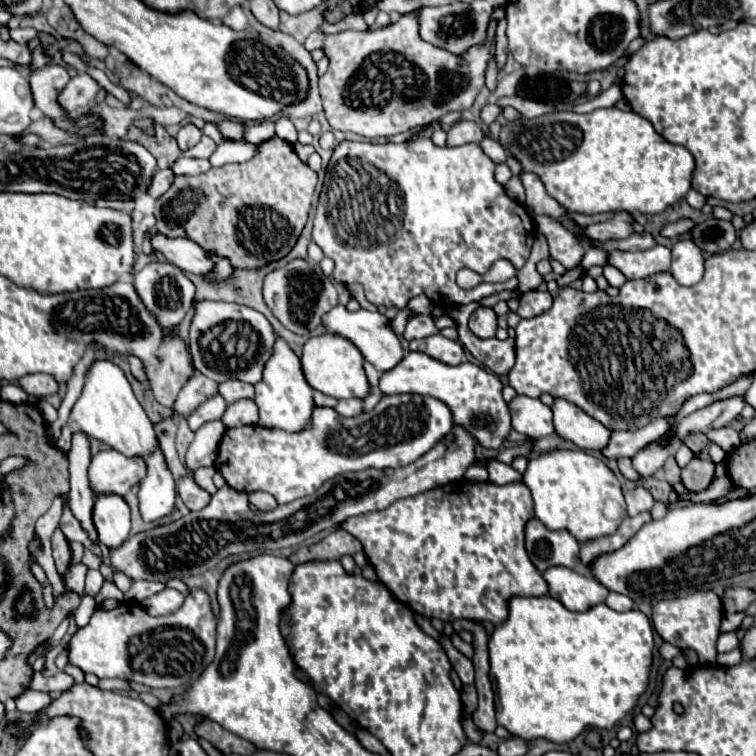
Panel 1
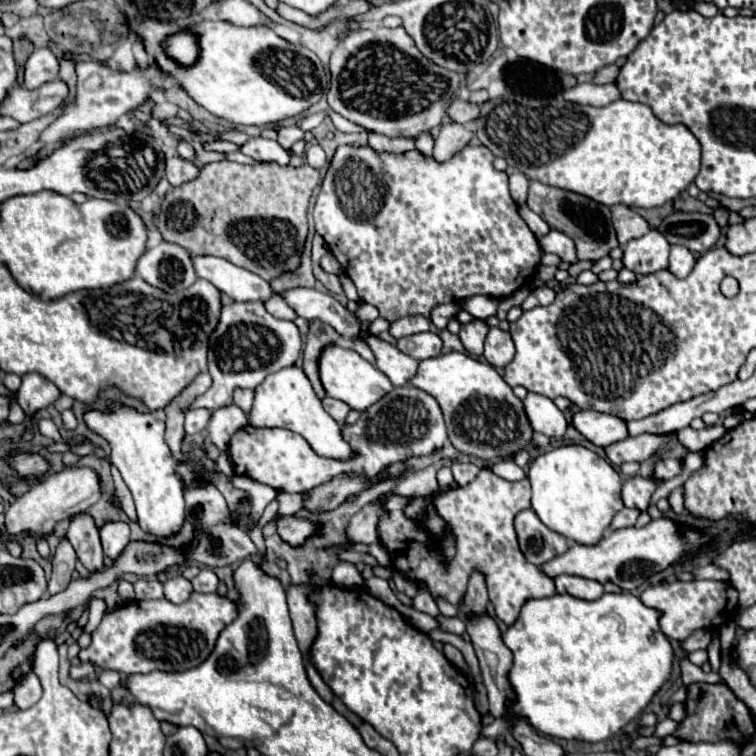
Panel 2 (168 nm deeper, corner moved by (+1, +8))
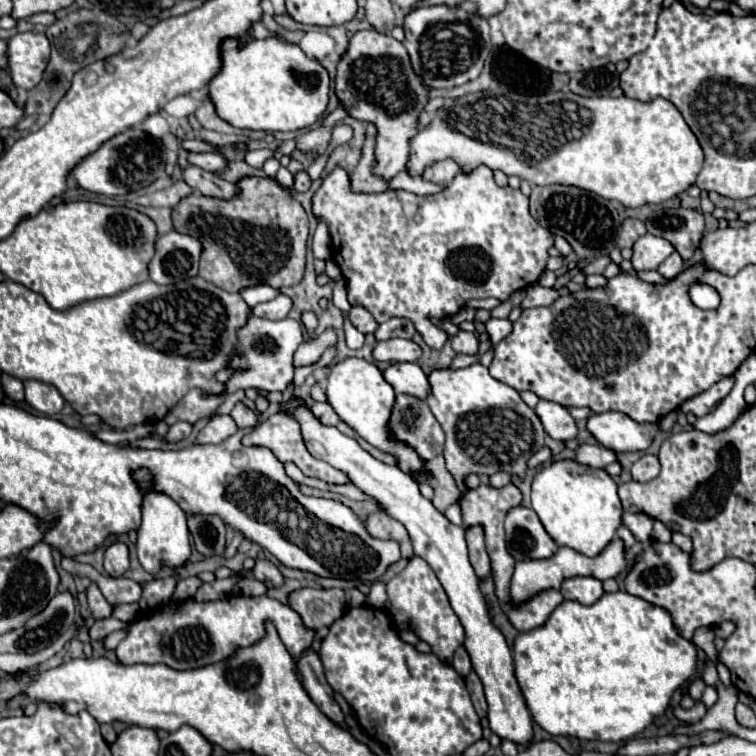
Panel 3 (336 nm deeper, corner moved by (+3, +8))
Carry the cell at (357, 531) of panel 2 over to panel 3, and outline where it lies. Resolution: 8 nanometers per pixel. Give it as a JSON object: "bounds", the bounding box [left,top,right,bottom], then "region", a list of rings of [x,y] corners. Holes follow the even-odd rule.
{"bounds":[367,510,413,560],"region":[[[377,510],[377,512],[369,514],[369,518],[367,518],[367,532],[373,538],[397,540],[399,546],[401,546],[401,556],[405,560],[409,560],[413,556],[413,548],[411,548],[411,542],[409,542],[409,536],[407,536],[403,524],[393,520],[391,516],[387,516],[383,510]]]}

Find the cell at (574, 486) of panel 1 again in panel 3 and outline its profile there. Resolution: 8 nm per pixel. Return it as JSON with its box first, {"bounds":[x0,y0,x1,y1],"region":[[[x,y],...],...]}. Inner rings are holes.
{"bounds":[531,460,621,556],"region":[[[559,460],[551,462],[549,466],[543,466],[537,476],[533,478],[531,484],[531,504],[533,510],[537,512],[541,524],[545,526],[547,534],[559,544],[559,546],[569,546],[585,556],[597,556],[613,538],[617,528],[621,526],[621,500],[617,496],[617,484],[613,478],[599,468],[589,468],[583,464],[577,464],[573,460]]]}

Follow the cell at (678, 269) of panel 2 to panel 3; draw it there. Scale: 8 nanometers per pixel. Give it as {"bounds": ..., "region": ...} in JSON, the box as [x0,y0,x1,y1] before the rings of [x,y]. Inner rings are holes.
{"bounds":[657,252,683,278],"region":[[[675,252],[675,254],[671,254],[665,262],[661,262],[661,266],[657,268],[657,272],[661,274],[661,276],[665,276],[665,278],[675,278],[679,272],[681,272],[681,266],[683,266],[683,260],[681,260],[681,256]]]}

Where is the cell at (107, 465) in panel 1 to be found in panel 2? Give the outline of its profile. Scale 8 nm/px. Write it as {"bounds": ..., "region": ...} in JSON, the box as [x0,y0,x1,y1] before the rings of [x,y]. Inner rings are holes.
{"bounds":[5,466,103,534],"region":[[[65,466],[63,470],[49,476],[45,482],[33,486],[29,492],[25,492],[5,514],[5,524],[9,534],[17,534],[21,530],[31,530],[35,534],[49,534],[59,520],[71,518],[79,512],[85,512],[91,508],[103,494],[101,488],[101,476],[95,468],[89,466]]]}

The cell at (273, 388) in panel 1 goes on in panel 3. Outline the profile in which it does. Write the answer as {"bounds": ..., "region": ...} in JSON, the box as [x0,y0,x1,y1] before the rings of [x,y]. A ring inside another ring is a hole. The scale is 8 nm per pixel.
{"bounds":[281,400,533,744],"region":[[[291,400],[291,402],[283,402],[281,404],[283,410],[291,410],[293,418],[301,424],[301,432],[307,444],[307,450],[331,464],[333,468],[341,470],[347,474],[347,478],[351,480],[351,484],[355,484],[361,492],[365,492],[367,496],[371,496],[379,508],[383,508],[389,516],[393,516],[395,520],[399,520],[411,538],[413,544],[413,552],[415,556],[421,556],[435,572],[435,576],[439,578],[441,586],[445,588],[449,602],[453,606],[453,612],[459,616],[465,632],[467,632],[467,640],[465,640],[465,648],[471,656],[473,668],[479,674],[483,686],[485,686],[485,696],[487,696],[487,704],[489,704],[489,726],[491,730],[499,736],[499,738],[507,738],[511,742],[517,744],[525,744],[533,738],[533,726],[531,726],[531,714],[525,706],[525,698],[521,694],[521,688],[517,684],[515,672],[513,672],[513,658],[511,658],[511,650],[503,638],[503,634],[493,626],[493,620],[489,618],[489,610],[485,604],[485,598],[479,590],[479,580],[473,572],[473,566],[469,562],[467,556],[467,544],[465,544],[465,530],[463,526],[455,526],[451,524],[433,504],[431,500],[423,498],[419,492],[417,482],[407,476],[405,472],[401,472],[397,466],[389,466],[377,458],[373,458],[369,452],[365,452],[355,438],[349,438],[345,434],[341,434],[337,428],[331,426],[323,426],[309,408],[299,406],[299,400]]]}

